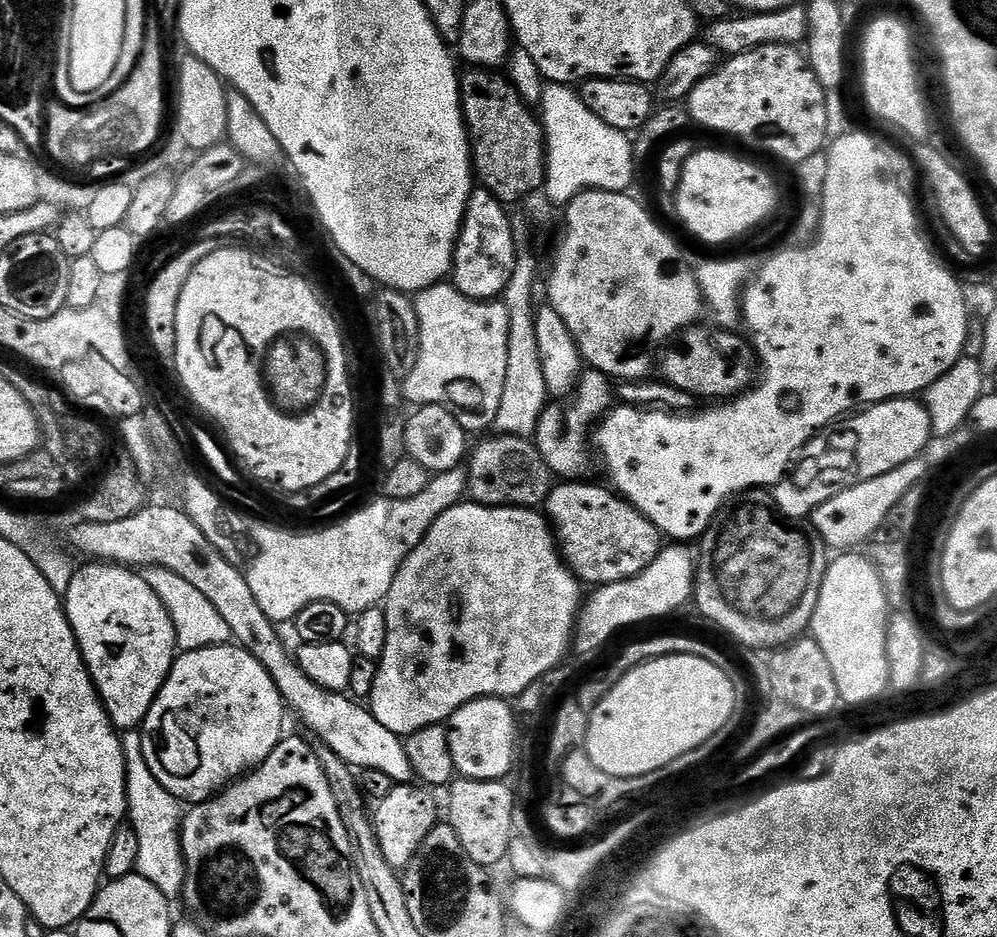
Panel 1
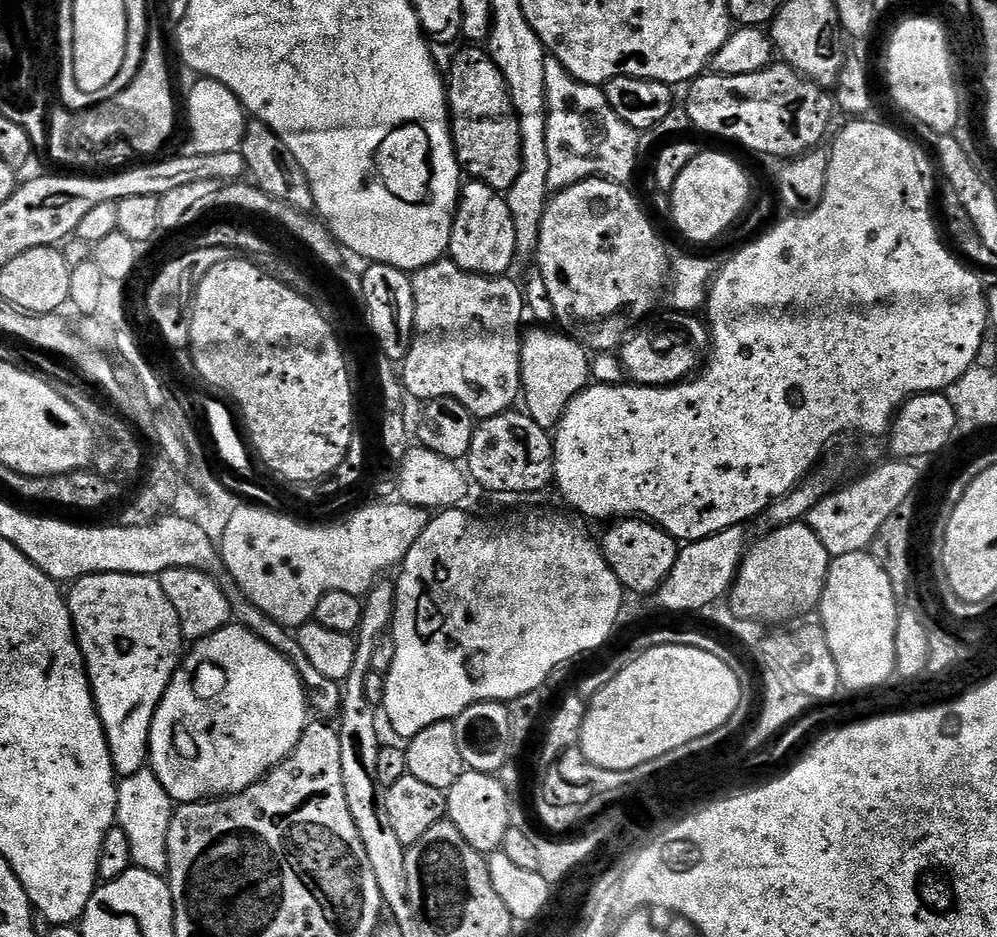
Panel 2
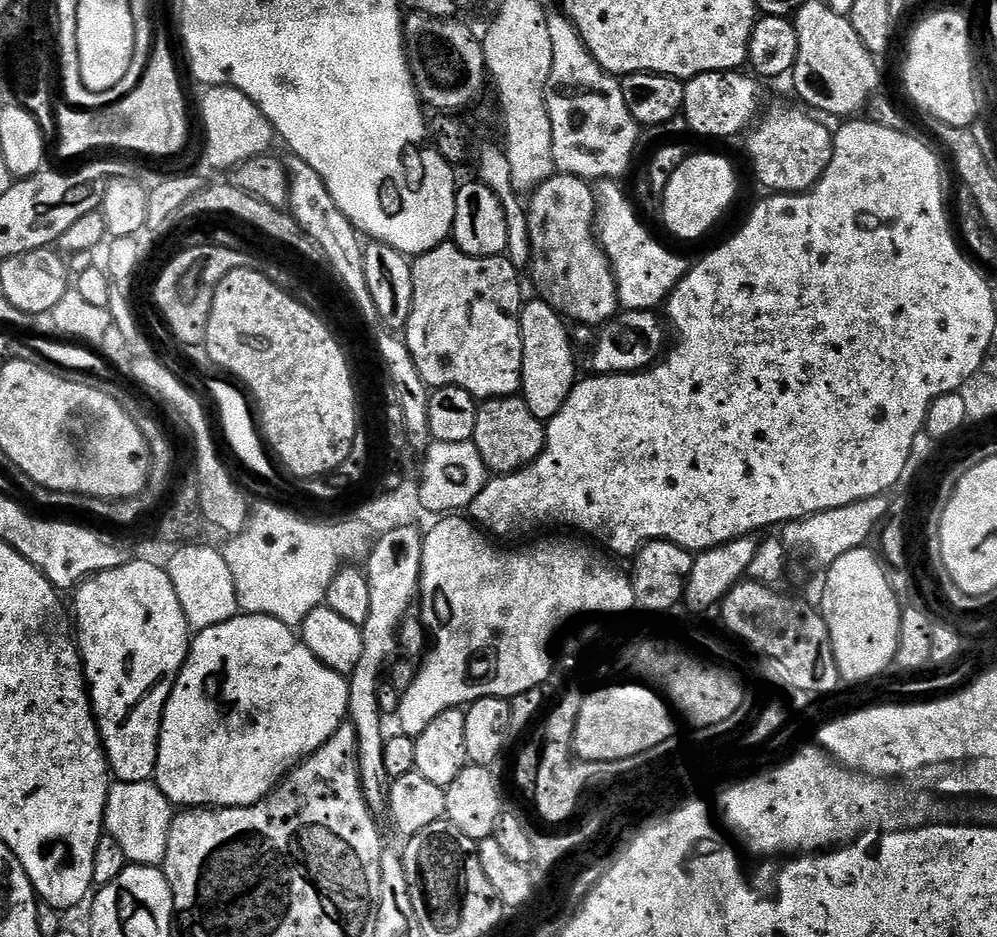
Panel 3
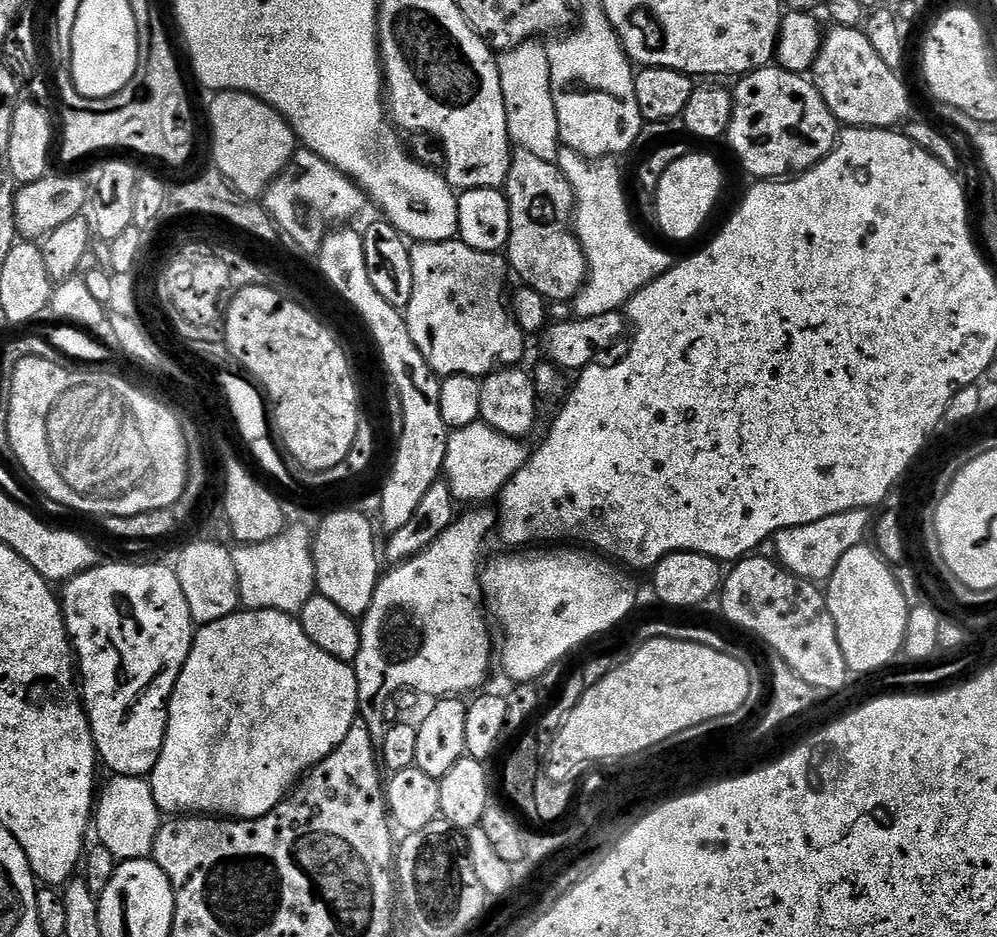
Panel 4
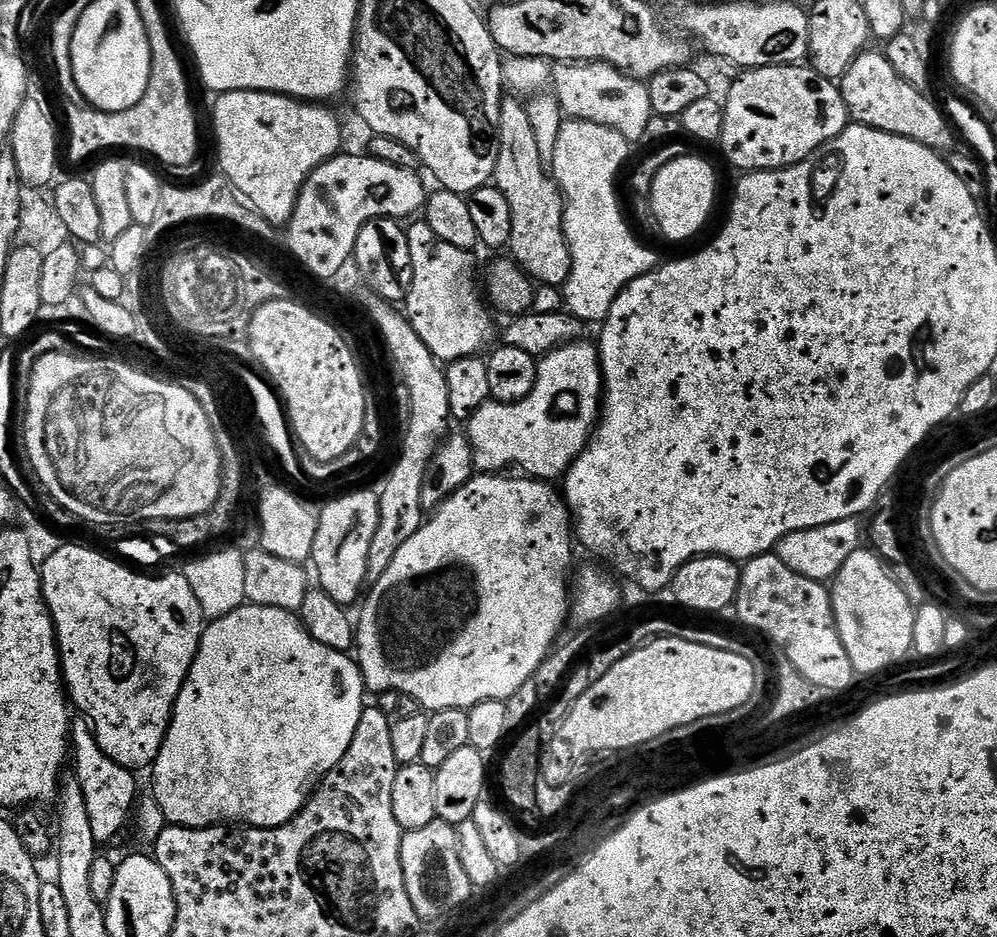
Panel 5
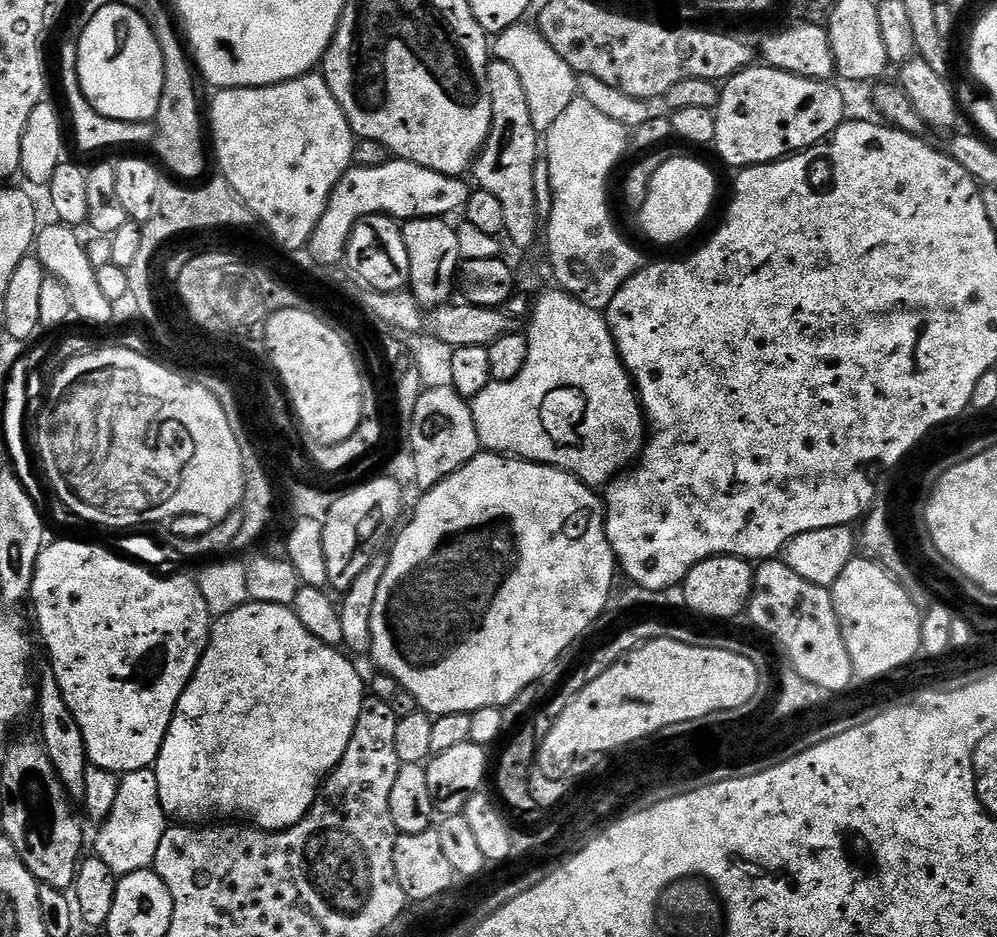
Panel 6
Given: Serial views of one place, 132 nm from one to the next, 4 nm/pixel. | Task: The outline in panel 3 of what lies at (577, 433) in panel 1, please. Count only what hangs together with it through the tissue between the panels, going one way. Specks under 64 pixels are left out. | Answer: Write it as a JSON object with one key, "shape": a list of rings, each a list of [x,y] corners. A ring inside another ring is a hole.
{"shape":[[[533,298],[520,310],[520,333],[522,334],[522,374],[520,392],[530,406],[530,414],[542,421],[550,421],[562,410],[572,387],[578,382],[576,376],[576,352],[572,349],[572,336],[565,317],[553,310],[542,299]]]}

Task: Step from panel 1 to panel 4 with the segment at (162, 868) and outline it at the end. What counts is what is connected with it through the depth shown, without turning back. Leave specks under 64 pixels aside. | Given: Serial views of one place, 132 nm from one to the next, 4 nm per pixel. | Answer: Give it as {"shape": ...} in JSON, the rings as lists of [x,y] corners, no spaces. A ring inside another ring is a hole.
{"shape":[[[113,775],[111,779],[94,806],[95,839],[114,854],[117,862],[149,859],[162,823],[162,813],[158,802],[154,802],[152,785],[142,776]]]}

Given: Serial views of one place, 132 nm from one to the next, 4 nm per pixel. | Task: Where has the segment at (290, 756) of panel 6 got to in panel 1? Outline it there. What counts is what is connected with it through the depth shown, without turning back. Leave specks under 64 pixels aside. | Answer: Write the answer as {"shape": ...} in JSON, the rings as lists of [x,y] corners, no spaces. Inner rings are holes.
{"shape":[[[235,643],[219,644],[193,652],[180,652],[176,661],[172,664],[172,669],[162,686],[162,690],[150,706],[150,714],[145,718],[142,725],[142,754],[146,758],[146,766],[150,766],[154,778],[158,778],[160,785],[177,800],[187,802],[189,805],[200,804],[204,800],[212,799],[215,793],[241,779],[253,768],[258,767],[262,762],[266,762],[266,758],[270,758],[274,746],[278,746],[278,742],[286,732],[286,729],[284,729],[284,712],[286,713],[286,705],[280,697],[278,686],[274,686],[274,678],[270,678],[266,666],[262,666],[262,662],[258,662],[258,658],[254,658],[254,654],[250,654],[242,646],[237,646]]]}

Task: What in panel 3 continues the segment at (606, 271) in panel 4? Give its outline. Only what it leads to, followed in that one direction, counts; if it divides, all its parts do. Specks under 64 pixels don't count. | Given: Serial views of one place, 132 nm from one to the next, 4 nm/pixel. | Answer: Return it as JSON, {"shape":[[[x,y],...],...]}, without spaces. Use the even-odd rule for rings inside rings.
{"shape":[[[601,180],[595,185],[598,211],[594,224],[598,229],[600,246],[612,263],[620,308],[626,312],[651,312],[667,301],[668,295],[676,289],[678,282],[682,282],[690,264],[682,257],[675,256],[666,245],[659,244],[648,233],[647,226],[636,217],[627,194],[620,186],[615,180]]]}

